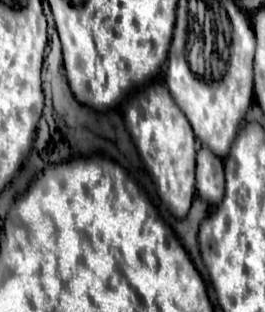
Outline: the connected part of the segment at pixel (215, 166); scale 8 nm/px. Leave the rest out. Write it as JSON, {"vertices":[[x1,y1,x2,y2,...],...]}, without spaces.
{"vertices":[[200,147,196,159,196,189,198,195,210,205,218,205,224,199,224,165,218,155]]}

